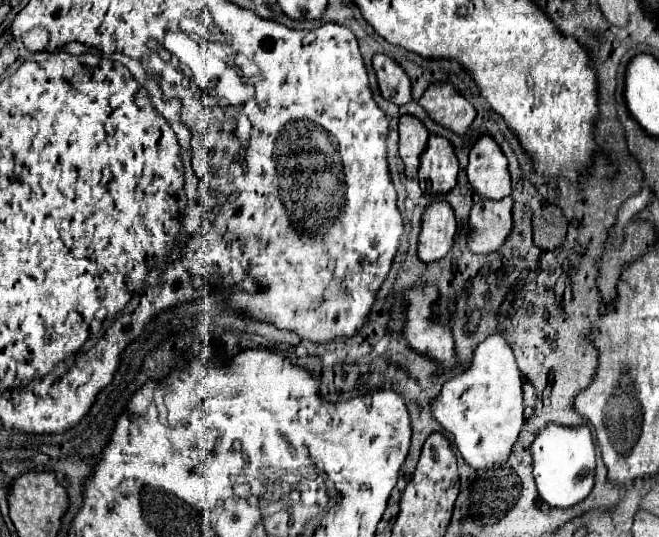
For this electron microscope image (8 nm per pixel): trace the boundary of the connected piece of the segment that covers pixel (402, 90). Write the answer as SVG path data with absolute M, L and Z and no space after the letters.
M376 54L372 64L382 96L394 104L410 102L410 78L400 64L384 54Z

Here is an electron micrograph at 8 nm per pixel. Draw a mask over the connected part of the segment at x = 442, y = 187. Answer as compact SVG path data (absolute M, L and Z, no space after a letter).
M430 136L420 158L420 188L426 194L448 194L456 186L458 158L446 138Z

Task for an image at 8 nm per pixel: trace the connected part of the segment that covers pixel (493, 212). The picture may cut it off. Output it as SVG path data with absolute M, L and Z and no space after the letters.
M512 198L478 200L470 210L468 248L472 254L492 254L502 248L512 230Z

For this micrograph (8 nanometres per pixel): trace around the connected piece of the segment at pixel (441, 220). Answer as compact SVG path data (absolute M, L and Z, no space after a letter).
M436 202L426 208L422 216L422 230L418 238L418 258L426 264L446 258L454 246L458 224L454 212L446 202Z

